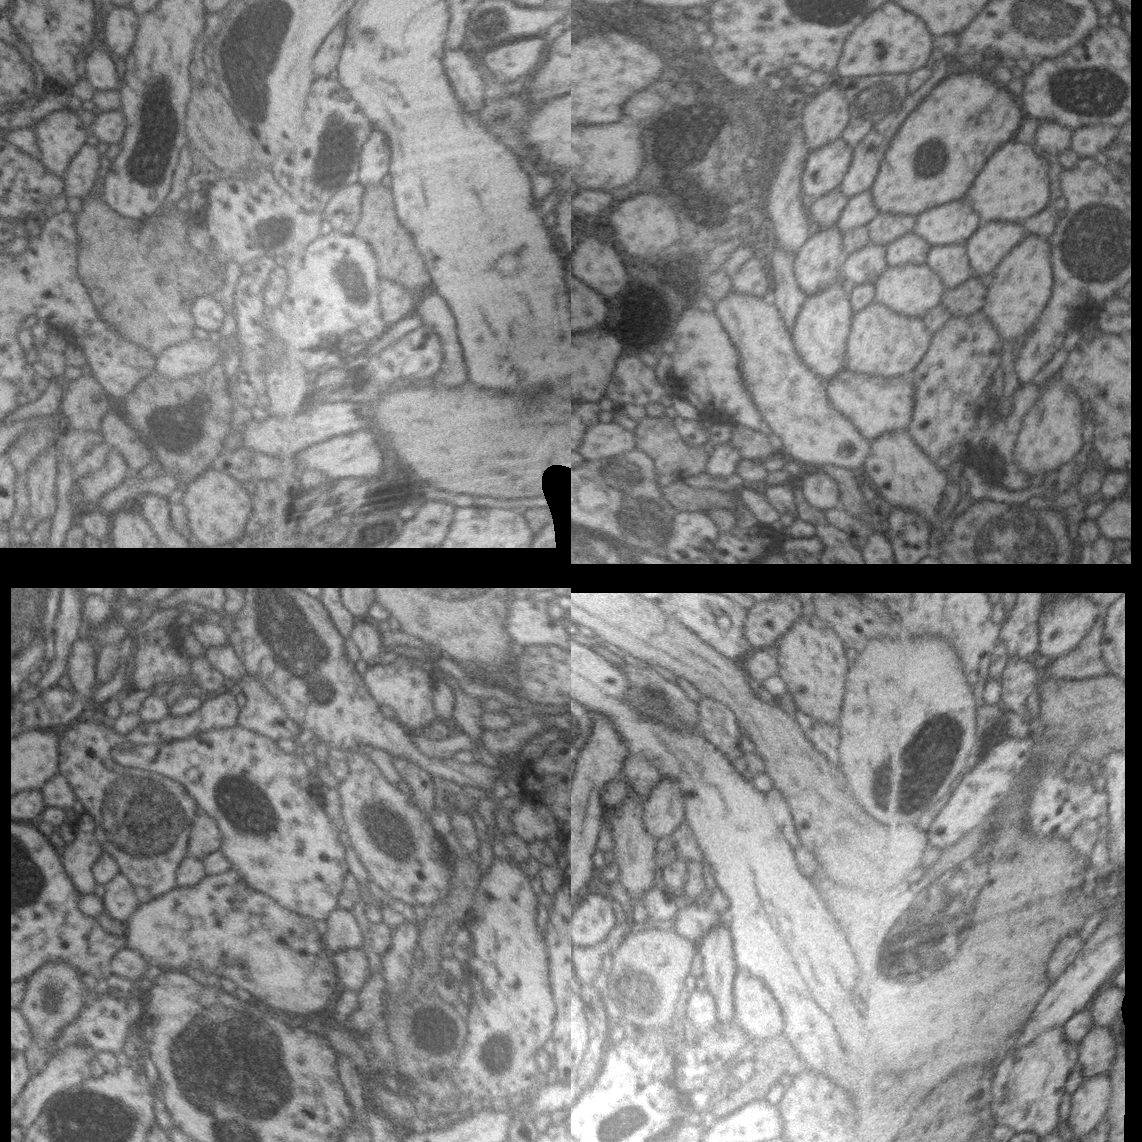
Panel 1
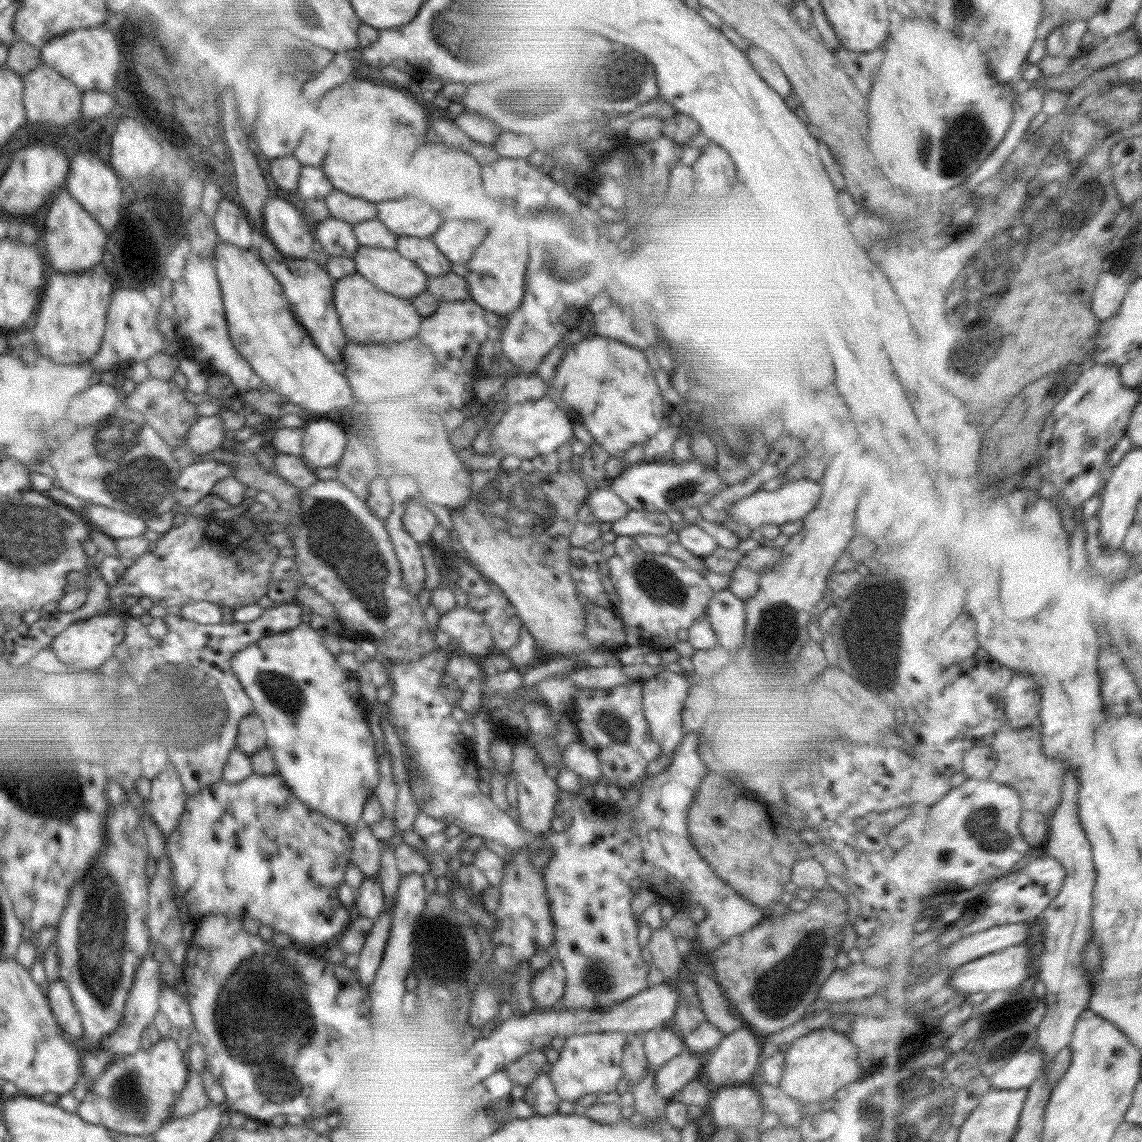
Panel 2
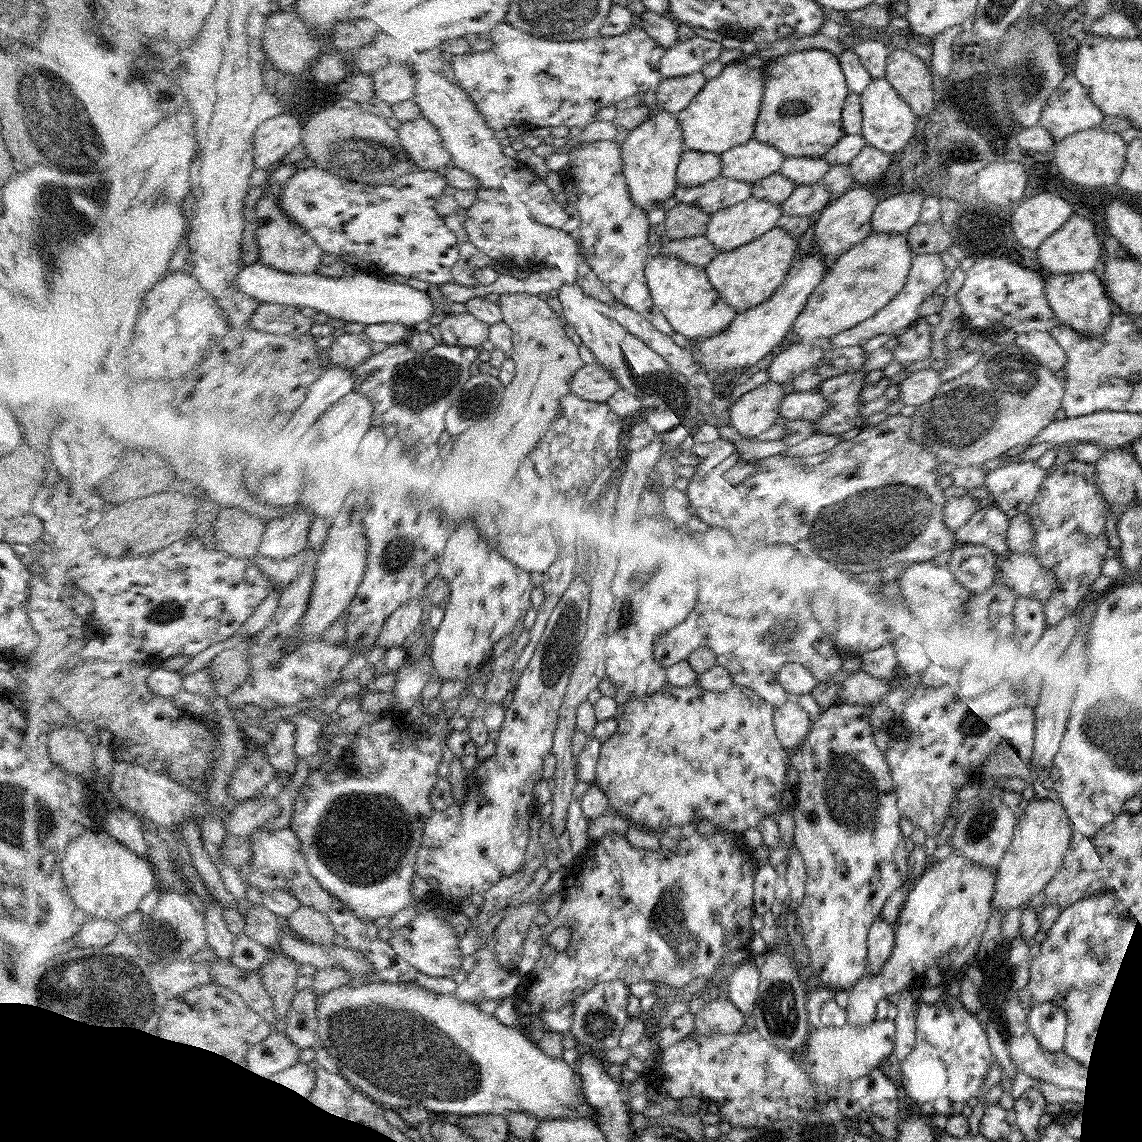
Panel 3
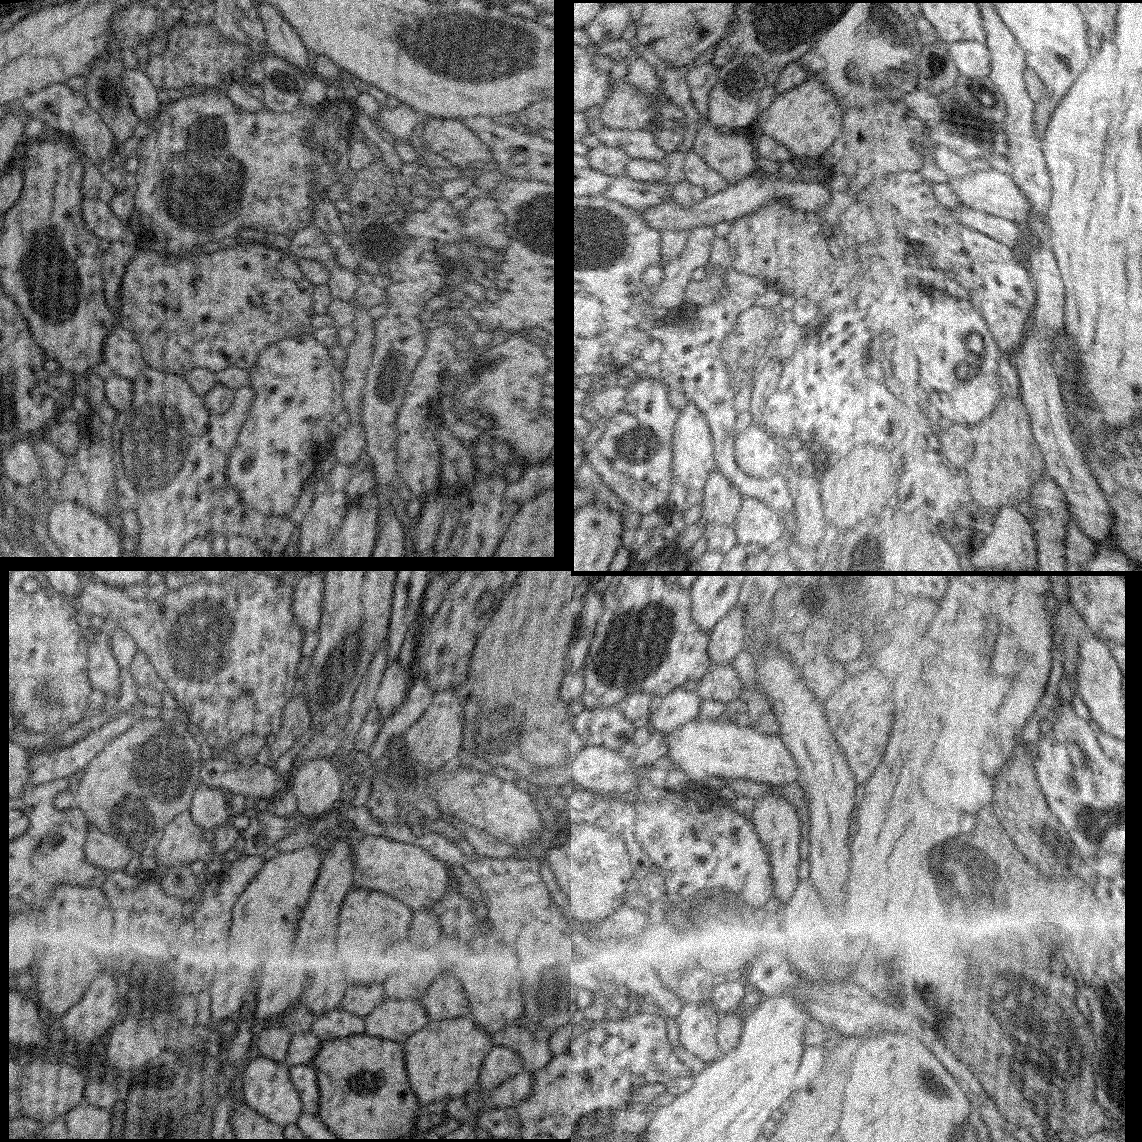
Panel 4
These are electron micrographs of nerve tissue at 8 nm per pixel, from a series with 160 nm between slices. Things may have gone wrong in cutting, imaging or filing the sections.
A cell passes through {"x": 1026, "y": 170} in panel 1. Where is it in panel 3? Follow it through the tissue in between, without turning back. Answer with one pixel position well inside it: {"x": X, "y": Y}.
{"x": 724, "y": 115}

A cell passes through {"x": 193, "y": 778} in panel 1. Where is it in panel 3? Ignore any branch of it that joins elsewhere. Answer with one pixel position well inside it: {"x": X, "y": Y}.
{"x": 629, "y": 660}

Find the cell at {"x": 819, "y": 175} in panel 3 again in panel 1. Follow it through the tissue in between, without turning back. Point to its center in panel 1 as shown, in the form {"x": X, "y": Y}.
{"x": 887, "y": 229}

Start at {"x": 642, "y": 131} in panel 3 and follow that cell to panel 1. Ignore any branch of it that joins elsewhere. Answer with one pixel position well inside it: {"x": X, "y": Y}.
{"x": 1020, "y": 290}

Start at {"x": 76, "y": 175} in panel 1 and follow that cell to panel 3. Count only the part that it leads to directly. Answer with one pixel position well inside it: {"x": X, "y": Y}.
{"x": 327, "y": 484}

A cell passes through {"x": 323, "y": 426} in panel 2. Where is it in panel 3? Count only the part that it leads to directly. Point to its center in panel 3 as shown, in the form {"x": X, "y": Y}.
{"x": 753, "y": 413}

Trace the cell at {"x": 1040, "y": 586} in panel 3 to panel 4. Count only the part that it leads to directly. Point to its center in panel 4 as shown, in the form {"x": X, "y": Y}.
{"x": 231, "y": 660}

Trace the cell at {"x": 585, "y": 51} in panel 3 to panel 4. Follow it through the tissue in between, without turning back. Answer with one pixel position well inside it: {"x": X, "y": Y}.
{"x": 600, "y": 1070}

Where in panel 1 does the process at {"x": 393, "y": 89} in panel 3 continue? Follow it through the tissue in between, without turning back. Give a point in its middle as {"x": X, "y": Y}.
{"x": 663, "y": 812}

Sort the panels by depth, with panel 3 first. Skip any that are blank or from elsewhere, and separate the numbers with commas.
3, 4, 2, 1

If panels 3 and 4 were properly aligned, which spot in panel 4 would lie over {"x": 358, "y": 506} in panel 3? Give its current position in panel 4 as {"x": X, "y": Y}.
{"x": 694, "y": 487}

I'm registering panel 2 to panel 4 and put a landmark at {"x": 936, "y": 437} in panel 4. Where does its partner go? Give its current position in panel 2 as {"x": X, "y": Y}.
{"x": 951, "y": 764}

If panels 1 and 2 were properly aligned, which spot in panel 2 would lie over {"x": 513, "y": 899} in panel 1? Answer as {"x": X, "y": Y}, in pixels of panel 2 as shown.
{"x": 536, "y": 820}

